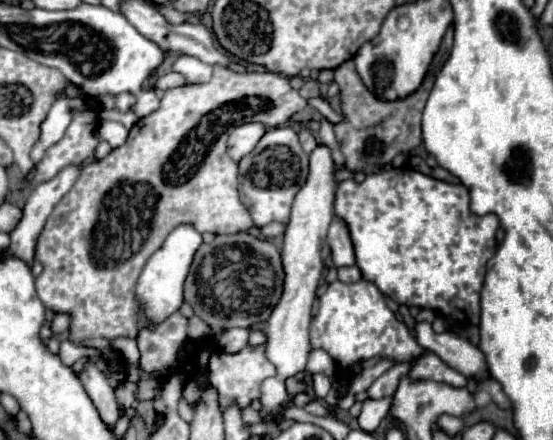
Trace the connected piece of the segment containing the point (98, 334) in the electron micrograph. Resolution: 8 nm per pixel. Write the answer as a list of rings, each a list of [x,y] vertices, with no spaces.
[[[214,66],[214,74],[212,74],[212,80],[206,82],[206,84],[198,84],[198,86],[178,86],[178,88],[170,88],[164,92],[162,100],[160,100],[160,108],[154,110],[152,114],[140,118],[134,128],[130,130],[130,136],[126,140],[126,144],[122,144],[120,148],[112,150],[106,158],[98,160],[98,162],[90,162],[90,164],[84,164],[82,170],[80,170],[80,176],[78,180],[74,182],[74,186],[70,188],[70,192],[54,206],[50,218],[46,220],[46,226],[40,234],[40,240],[38,240],[38,246],[36,246],[36,260],[42,262],[44,270],[42,274],[36,278],[36,292],[38,292],[38,298],[42,300],[42,304],[52,310],[52,312],[62,312],[62,314],[68,314],[70,316],[70,326],[68,326],[68,332],[70,332],[70,340],[80,344],[80,346],[92,346],[96,350],[106,350],[102,354],[102,358],[106,360],[106,380],[110,382],[112,388],[118,388],[124,380],[126,380],[126,366],[122,362],[122,356],[120,352],[110,344],[114,338],[136,338],[138,336],[138,304],[134,300],[134,288],[136,288],[136,282],[138,282],[138,276],[146,264],[146,260],[152,256],[152,252],[156,252],[162,242],[166,240],[166,236],[180,224],[184,222],[190,222],[194,224],[196,230],[200,232],[212,232],[212,234],[236,234],[236,232],[244,232],[248,228],[254,226],[248,210],[242,206],[240,202],[240,194],[238,194],[238,164],[226,154],[226,140],[230,136],[230,132],[240,126],[240,124],[246,124],[246,122],[260,122],[264,124],[266,128],[278,128],[278,126],[284,126],[296,112],[300,112],[302,108],[308,106],[308,100],[304,100],[298,90],[294,90],[290,84],[288,84],[288,78],[280,76],[280,74],[274,74],[274,72],[234,72],[230,70],[228,66]]]

